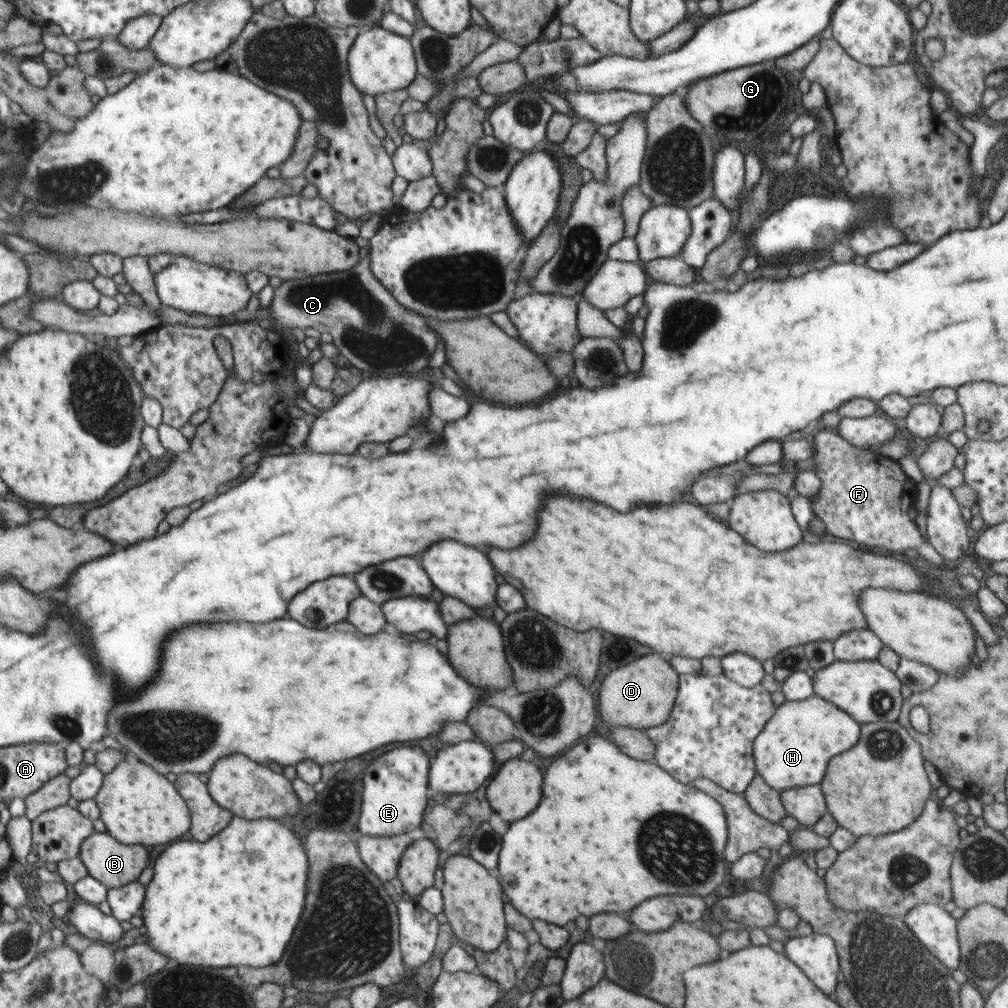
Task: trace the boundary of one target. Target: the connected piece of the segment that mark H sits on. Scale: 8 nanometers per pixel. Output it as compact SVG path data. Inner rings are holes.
M816 695L803 701L784 701L754 741L757 773L768 786L779 792L820 785L831 758L850 750L859 741L860 733L859 722Z

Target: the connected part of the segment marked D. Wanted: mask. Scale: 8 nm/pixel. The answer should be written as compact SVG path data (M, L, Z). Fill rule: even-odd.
M656 652L639 658L624 668L612 670L600 686L596 707L600 727L628 727L647 731L663 725L675 703L679 676L668 663L668 657Z

